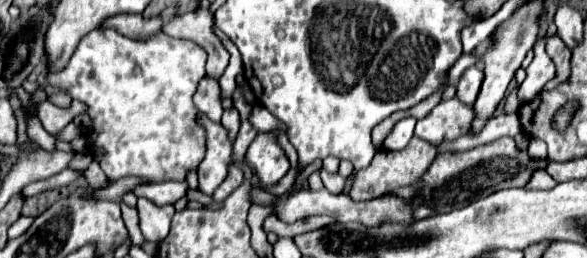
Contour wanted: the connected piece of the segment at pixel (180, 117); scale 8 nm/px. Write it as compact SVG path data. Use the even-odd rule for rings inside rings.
M116 29L90 31L74 51L64 71L54 73L48 81L56 87L64 87L72 99L80 99L88 105L88 115L94 121L92 133L88 133L90 147L102 147L104 157L100 167L108 179L116 181L128 175L146 177L152 183L158 181L184 181L190 169L196 169L204 159L206 131L196 123L196 107L192 95L198 81L204 77L206 51L192 41L178 41L164 33L150 37L148 41L132 41L120 35Z

